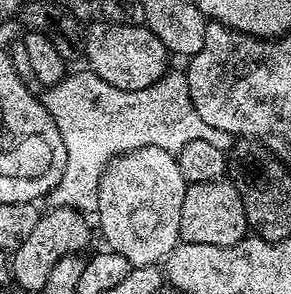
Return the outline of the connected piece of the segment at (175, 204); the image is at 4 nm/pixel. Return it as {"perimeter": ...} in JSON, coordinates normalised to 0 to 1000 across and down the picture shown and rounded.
{"perimeter":[[[540,497],[474,503],[371,544],[347,592],[333,711],[340,776],[368,813],[364,840],[378,854],[416,864],[416,878],[440,884],[467,912],[512,905],[581,867],[601,847],[601,833],[619,827],[622,697],[636,687],[643,633],[643,612],[622,605],[622,565],[605,520],[570,517]]]}

